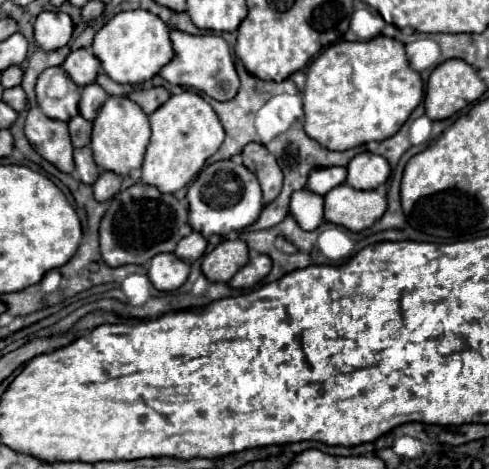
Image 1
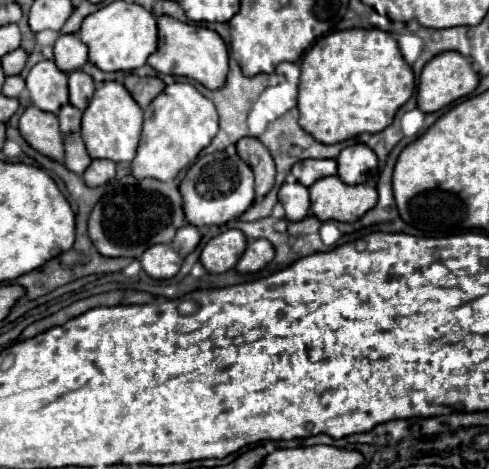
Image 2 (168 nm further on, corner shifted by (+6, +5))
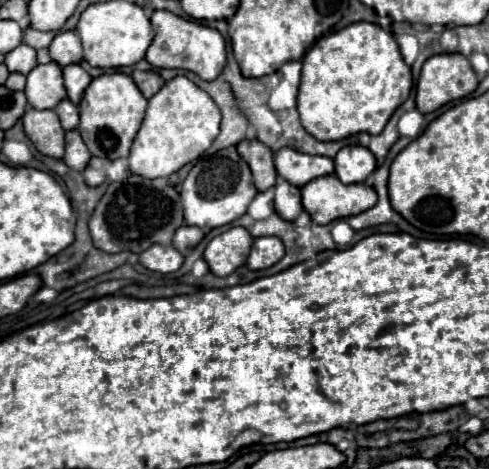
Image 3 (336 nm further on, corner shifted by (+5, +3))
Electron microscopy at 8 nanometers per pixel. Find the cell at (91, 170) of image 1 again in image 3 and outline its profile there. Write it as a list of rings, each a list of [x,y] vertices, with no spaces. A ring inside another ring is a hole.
[[[68,130],[66,132],[66,154],[62,158],[72,170],[82,172],[90,160],[90,152],[86,148],[86,144],[80,138],[78,130]]]

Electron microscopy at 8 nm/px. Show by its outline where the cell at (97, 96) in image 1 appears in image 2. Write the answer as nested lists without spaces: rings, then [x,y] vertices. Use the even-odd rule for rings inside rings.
[[[75,70],[69,74],[69,102],[75,108],[85,110],[89,100],[93,98],[93,92],[95,92],[95,82],[89,74],[81,70]]]

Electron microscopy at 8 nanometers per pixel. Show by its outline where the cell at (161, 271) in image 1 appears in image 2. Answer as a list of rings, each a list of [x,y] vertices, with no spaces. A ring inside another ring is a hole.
[[[155,244],[153,248],[147,248],[145,254],[141,256],[143,270],[155,280],[173,278],[179,272],[181,262],[183,258],[171,246],[165,244]]]

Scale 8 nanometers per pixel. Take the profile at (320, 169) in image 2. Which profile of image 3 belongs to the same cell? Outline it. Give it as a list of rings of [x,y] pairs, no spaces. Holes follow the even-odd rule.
[[[280,148],[274,154],[274,166],[278,176],[282,176],[284,180],[288,180],[298,188],[302,188],[304,184],[308,184],[318,176],[326,176],[334,172],[332,158],[302,154],[294,148]]]

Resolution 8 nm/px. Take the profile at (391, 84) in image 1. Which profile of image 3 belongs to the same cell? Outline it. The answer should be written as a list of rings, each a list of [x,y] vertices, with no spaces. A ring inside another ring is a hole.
[[[354,22],[338,32],[318,38],[302,58],[302,82],[298,94],[300,122],[318,140],[342,140],[352,134],[380,134],[392,112],[408,98],[412,88],[410,66],[400,56],[396,38],[372,22]]]

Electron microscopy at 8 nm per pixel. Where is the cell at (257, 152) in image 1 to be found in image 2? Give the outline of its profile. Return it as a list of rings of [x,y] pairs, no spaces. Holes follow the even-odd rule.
[[[241,138],[237,142],[237,154],[245,160],[255,174],[255,194],[261,200],[275,184],[275,162],[269,150],[257,138]]]

